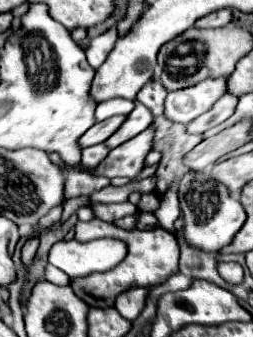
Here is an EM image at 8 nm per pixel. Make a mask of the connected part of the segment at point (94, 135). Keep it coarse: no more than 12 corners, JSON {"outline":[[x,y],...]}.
{"outline":[[125,115],[95,123],[79,139],[79,147],[103,143],[123,123]]}

